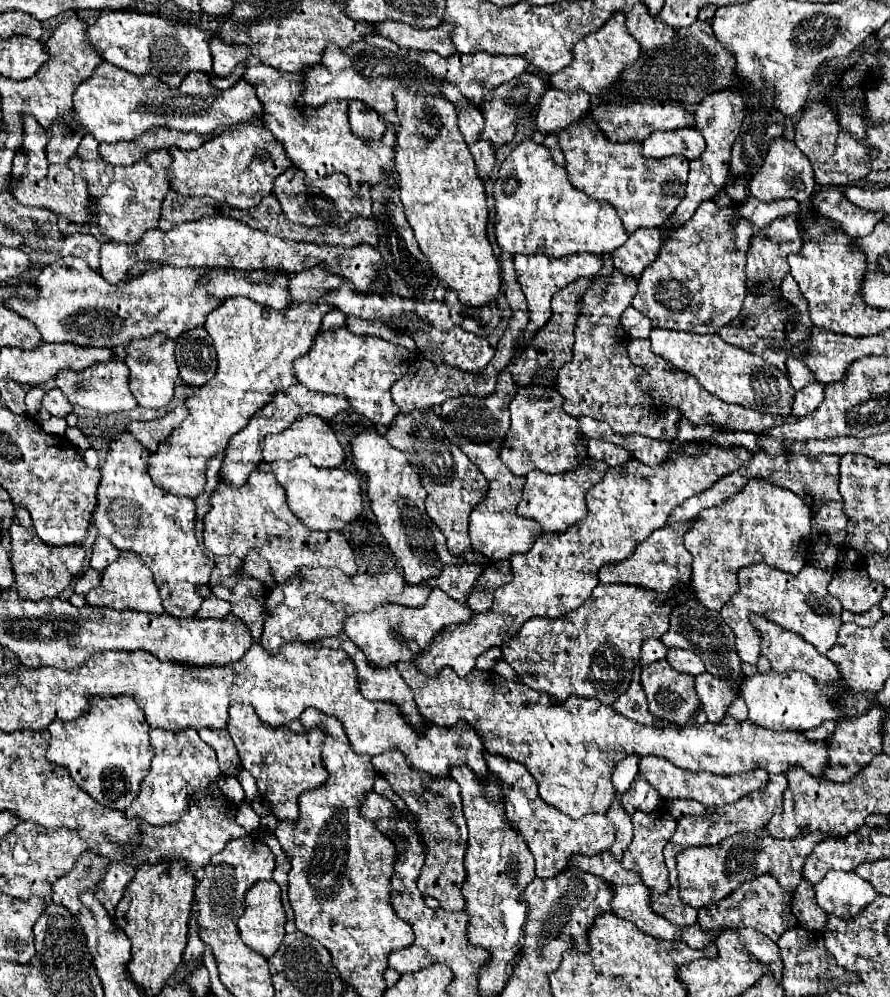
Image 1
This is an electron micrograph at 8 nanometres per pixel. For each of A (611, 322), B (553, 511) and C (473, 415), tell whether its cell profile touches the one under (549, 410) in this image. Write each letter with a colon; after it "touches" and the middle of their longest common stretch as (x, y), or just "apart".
A: touches (563, 402)
B: touches (556, 472)
C: touches (504, 440)

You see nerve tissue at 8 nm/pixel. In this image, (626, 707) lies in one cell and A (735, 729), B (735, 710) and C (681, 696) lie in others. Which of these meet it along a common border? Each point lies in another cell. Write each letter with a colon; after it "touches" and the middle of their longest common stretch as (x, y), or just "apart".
A: touches (635, 720)
B: apart
C: touches (646, 699)

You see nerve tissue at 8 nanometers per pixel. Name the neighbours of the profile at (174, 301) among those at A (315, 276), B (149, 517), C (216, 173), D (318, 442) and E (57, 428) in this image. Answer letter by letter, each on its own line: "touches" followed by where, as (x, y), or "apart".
A: touches (211, 311)
B: apart
C: apart
D: apart
E: apart

